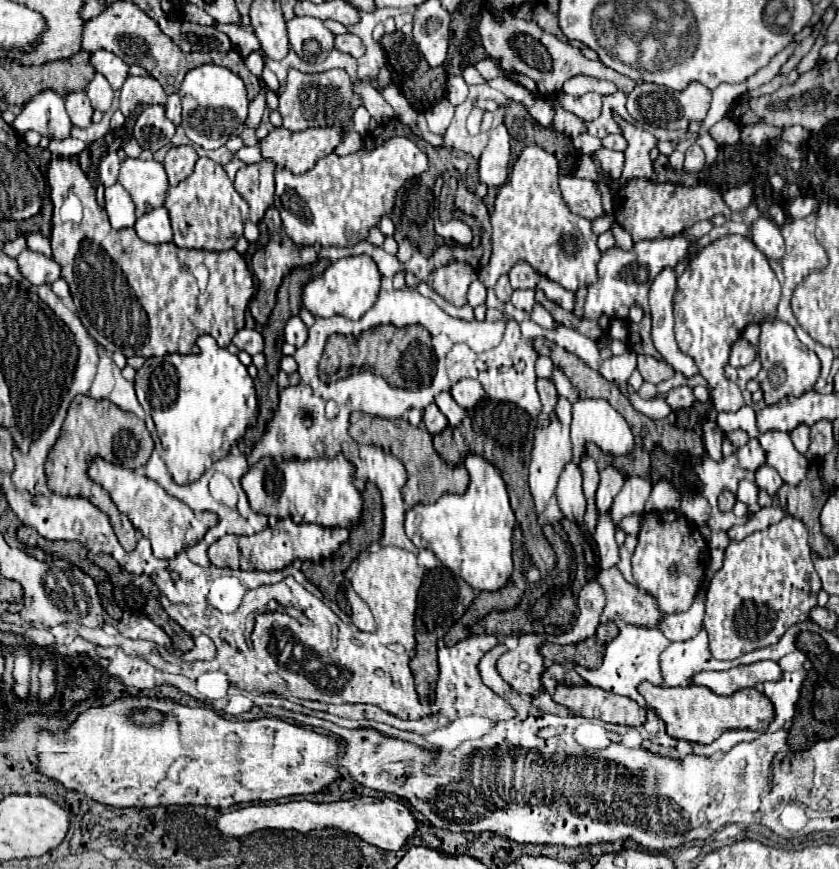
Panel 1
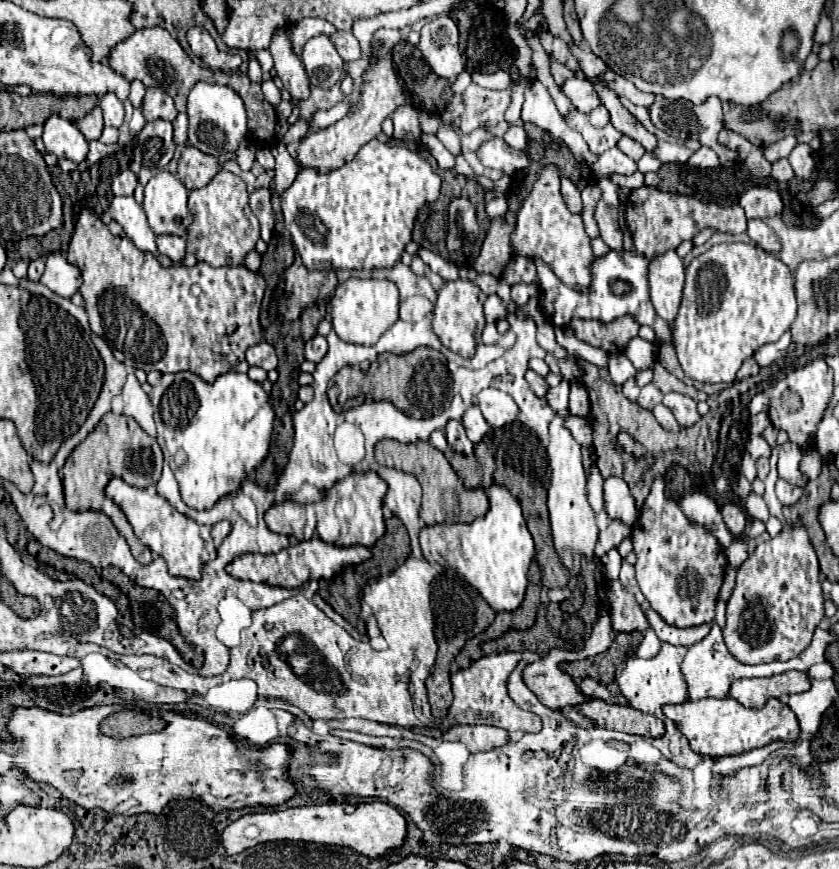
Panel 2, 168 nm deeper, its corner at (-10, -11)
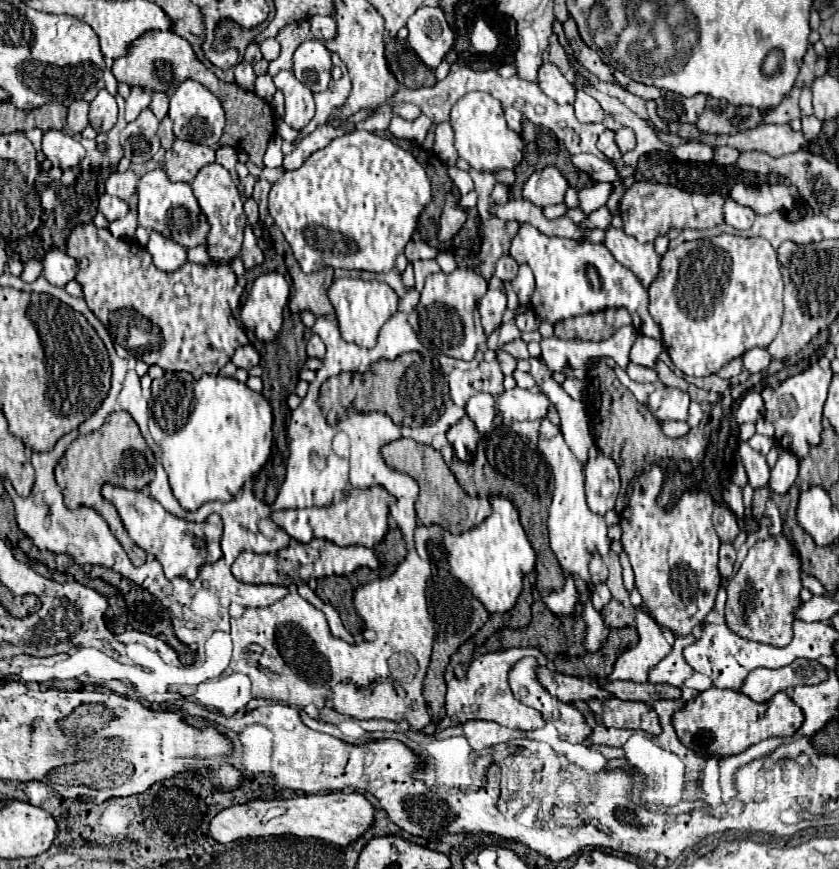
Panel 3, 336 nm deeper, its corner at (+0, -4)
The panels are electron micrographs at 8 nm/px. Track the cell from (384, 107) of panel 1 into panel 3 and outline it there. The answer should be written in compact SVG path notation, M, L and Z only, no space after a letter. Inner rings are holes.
M279 71L273 77L273 83L277 89L283 91L285 95L285 121L293 129L303 129L315 115L315 103L313 103L313 93L297 81L297 77L291 71Z

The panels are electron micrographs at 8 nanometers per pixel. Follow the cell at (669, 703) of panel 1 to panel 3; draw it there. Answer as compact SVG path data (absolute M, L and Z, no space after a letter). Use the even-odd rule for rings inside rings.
M707 689L695 699L687 701L681 711L673 715L673 727L679 741L701 757L729 757L745 751L753 743L769 737L791 737L801 727L801 709L793 705L787 693L775 693L765 703L755 703L739 691Z

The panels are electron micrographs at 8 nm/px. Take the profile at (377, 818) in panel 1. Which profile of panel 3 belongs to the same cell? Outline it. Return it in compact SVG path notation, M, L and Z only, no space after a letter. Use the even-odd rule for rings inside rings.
M335 791L335 793L321 793L321 795L303 795L295 799L255 799L245 805L233 805L217 813L211 819L209 829L211 829L211 837L219 843L231 843L243 837L265 837L265 835L291 833L295 837L315 837L315 839L337 843L337 845L349 845L357 841L373 825L373 817L375 817L375 807L365 799L365 795Z

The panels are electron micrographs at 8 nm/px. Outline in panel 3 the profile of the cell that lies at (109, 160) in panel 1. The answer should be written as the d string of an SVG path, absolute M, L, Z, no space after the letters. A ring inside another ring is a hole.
M127 169L127 171L123 171L123 173L115 171L115 173L111 173L109 179L105 181L105 187L107 187L107 193L109 193L109 195L117 195L119 199L129 201L129 197L133 195L133 191L135 191L135 187L137 187L137 175L135 175L131 169Z

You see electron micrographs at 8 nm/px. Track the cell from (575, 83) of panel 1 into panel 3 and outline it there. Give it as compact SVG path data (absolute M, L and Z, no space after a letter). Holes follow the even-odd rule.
M543 63L539 69L539 87L557 103L575 103L577 87L569 83L553 63Z

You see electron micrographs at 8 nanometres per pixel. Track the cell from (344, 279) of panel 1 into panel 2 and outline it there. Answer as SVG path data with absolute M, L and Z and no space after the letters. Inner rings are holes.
M349 278L341 282L331 298L333 308L333 328L343 342L373 346L381 334L391 328L399 318L399 290L389 280L361 280Z

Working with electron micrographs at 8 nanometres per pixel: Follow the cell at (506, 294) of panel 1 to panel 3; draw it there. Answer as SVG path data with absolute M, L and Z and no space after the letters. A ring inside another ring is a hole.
M521 265L521 267L519 267L519 273L517 273L517 277L511 281L511 285L513 285L513 291L515 291L517 297L519 297L519 303L529 305L529 299L531 299L533 289L535 289L533 271L529 269L529 265Z

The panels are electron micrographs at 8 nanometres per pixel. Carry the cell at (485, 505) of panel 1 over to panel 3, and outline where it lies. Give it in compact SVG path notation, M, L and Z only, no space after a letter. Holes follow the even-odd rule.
M491 497L491 509L493 513L481 525L461 535L451 535L439 525L419 525L415 529L415 547L421 559L435 565L439 565L437 561L443 561L451 575L469 587L489 613L505 613L515 605L521 593L523 575L535 567L535 551L519 523L517 509L507 497Z

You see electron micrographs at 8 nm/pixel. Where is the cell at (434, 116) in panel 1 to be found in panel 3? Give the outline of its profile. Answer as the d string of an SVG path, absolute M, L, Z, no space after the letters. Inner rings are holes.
M439 123L435 127L435 147L433 151L439 155L439 159L445 165L455 165L457 159L457 151L455 151L455 143L453 143L453 129L449 123Z

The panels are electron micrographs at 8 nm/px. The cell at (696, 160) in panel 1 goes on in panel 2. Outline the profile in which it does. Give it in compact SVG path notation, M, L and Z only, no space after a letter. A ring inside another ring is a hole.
M701 146L691 158L689 164L695 168L717 168L719 166L719 158L717 154L709 148L709 146Z

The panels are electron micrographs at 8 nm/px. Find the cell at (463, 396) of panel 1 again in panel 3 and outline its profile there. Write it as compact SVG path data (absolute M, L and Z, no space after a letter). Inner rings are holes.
M509 389L501 395L495 395L495 415L503 423L525 421L525 419L543 419L551 401L543 393L531 393L527 389Z

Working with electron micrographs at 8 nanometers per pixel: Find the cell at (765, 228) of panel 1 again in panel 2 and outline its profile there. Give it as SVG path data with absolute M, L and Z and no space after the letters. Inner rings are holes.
M747 220L747 234L763 250L767 250L767 252L779 250L779 242L777 242L775 232L763 220Z

